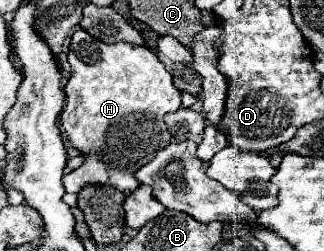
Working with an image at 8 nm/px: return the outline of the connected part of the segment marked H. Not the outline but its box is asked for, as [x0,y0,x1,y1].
[60,29,180,193]

